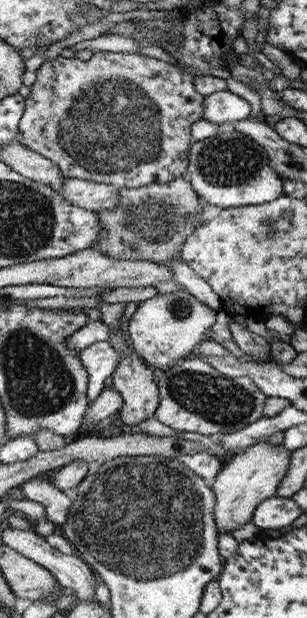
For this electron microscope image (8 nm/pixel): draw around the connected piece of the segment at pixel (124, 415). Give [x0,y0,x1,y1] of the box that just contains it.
[108,330,160,426]

